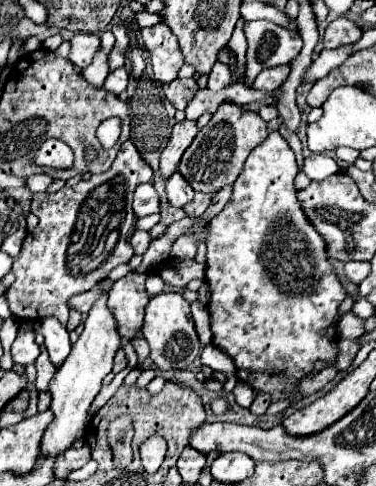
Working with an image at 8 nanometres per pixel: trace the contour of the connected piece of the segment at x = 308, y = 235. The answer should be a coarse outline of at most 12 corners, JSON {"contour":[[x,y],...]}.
{"contour":[[271,131],[207,225],[213,343],[285,399],[345,289]]}

